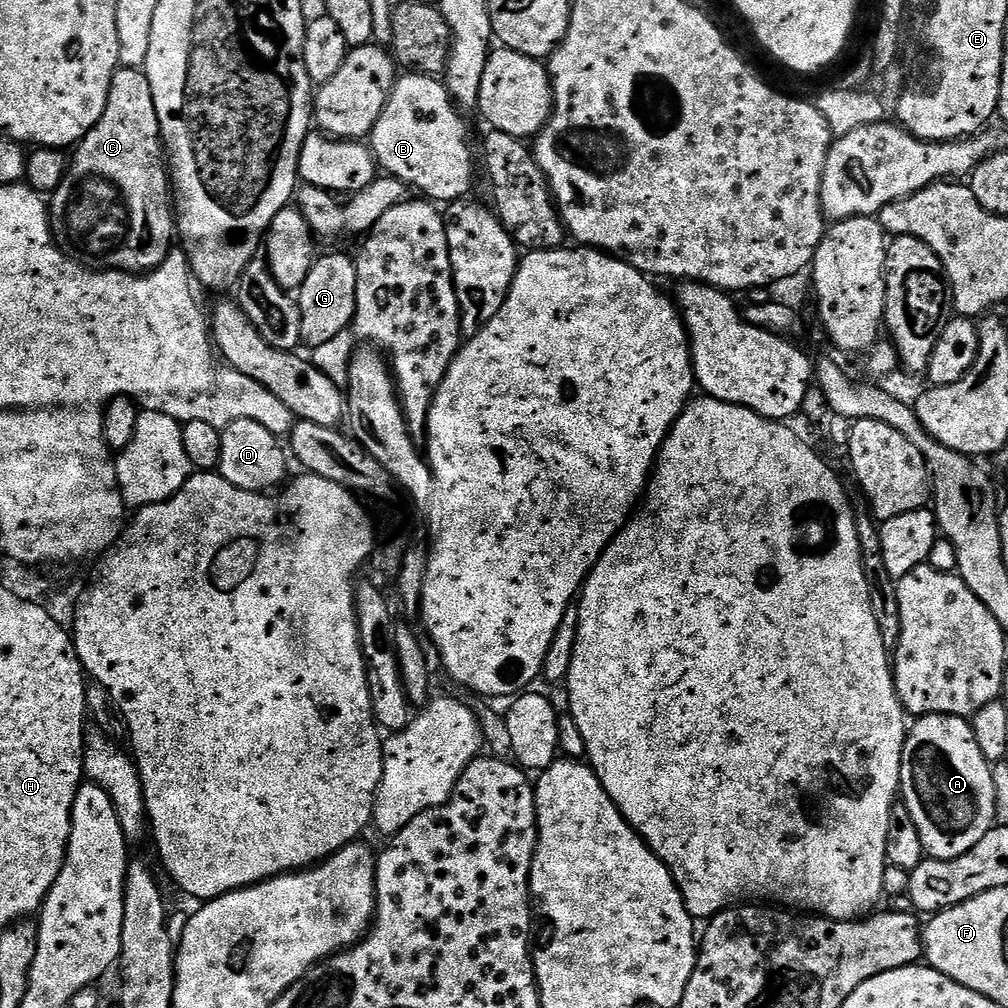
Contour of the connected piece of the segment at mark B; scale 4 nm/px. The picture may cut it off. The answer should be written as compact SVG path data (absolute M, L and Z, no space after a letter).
M404 74L397 79L388 105L372 127L370 147L377 165L387 175L394 176L409 189L417 188L433 202L455 202L469 195L472 175L478 172L478 160L472 157L472 140L468 137L468 124L459 108L452 102L452 96L444 87L443 79L423 74Z

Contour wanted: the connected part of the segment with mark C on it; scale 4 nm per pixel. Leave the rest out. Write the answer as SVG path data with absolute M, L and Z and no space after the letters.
M123 66L117 68L114 78L110 82L110 94L106 98L106 110L102 110L102 118L98 118L98 122L84 135L84 139L75 145L70 156L68 172L62 178L59 186L56 187L55 192L51 193L50 219L55 243L59 244L61 249L83 258L89 265L100 270L130 272L133 274L152 272L159 264L163 264L166 257L173 252L172 236L174 240L178 232L178 224L174 219L174 204L170 199L170 172L166 167L166 149L160 134L158 110L154 106L154 90L150 90L148 75L144 73L143 68L125 68Z

